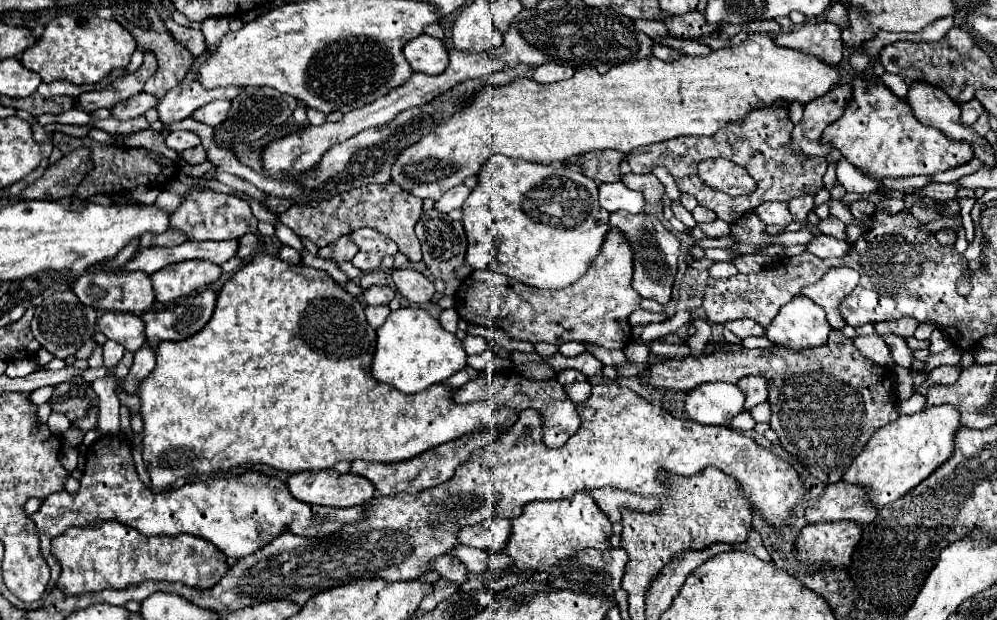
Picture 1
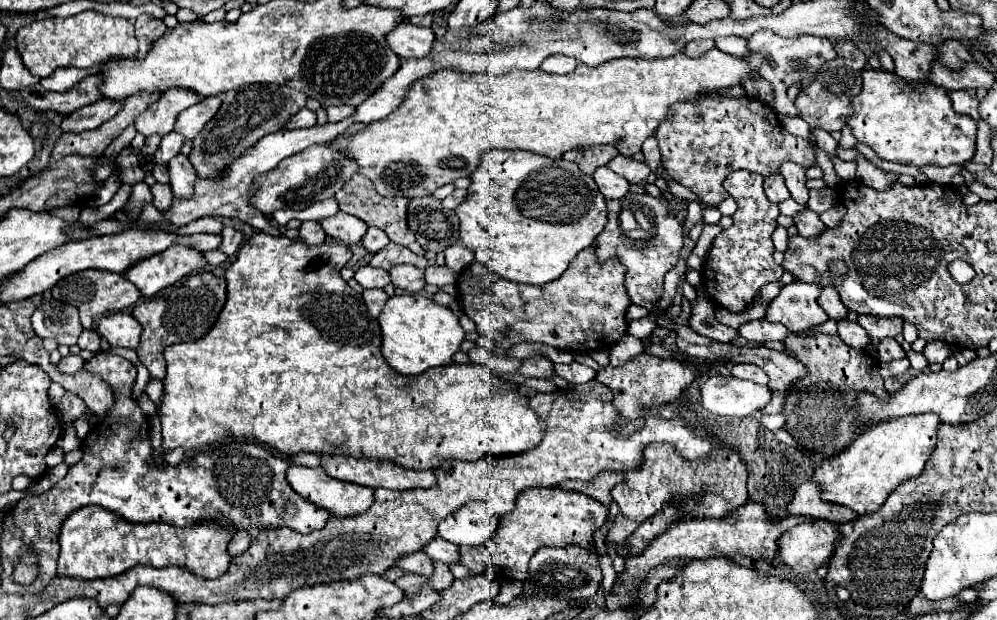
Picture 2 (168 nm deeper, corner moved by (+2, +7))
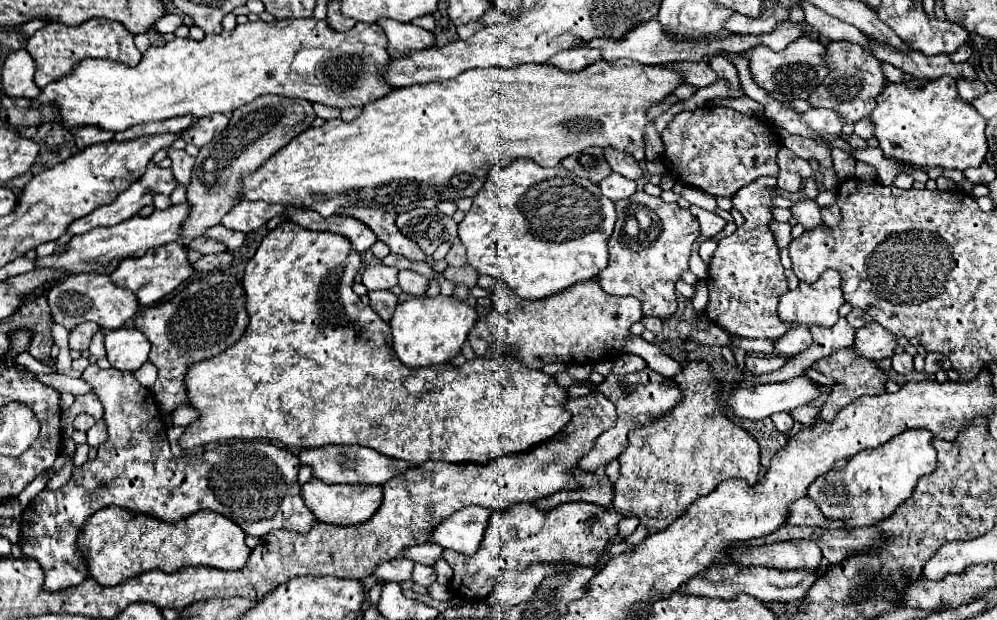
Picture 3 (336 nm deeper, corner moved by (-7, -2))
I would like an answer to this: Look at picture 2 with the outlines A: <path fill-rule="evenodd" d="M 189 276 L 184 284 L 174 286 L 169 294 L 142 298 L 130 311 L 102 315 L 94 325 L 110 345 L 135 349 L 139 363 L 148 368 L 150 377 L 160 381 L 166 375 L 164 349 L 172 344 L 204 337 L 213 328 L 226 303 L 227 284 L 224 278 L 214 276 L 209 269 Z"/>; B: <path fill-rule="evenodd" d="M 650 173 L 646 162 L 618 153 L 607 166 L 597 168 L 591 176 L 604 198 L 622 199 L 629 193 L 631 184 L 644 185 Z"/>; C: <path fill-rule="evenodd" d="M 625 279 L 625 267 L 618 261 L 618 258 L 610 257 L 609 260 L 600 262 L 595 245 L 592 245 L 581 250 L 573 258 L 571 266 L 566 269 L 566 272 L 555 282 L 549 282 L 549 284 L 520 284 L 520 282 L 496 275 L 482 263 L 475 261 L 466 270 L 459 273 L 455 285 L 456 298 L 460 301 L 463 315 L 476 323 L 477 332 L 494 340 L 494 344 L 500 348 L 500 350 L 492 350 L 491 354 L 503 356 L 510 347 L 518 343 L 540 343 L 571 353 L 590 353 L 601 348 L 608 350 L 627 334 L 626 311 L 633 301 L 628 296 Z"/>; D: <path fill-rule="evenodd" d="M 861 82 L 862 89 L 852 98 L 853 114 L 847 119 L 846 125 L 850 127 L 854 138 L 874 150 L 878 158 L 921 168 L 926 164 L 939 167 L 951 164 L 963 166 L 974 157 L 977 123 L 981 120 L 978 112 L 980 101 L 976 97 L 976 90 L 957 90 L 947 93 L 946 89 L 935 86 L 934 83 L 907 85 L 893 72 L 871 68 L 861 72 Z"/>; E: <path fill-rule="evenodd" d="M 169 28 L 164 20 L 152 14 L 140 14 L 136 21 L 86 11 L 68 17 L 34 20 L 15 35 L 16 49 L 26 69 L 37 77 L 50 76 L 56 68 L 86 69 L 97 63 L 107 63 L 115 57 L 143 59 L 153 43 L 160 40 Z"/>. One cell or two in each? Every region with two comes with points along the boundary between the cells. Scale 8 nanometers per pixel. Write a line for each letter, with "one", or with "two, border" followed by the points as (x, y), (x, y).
A: two, border (130, 311), (130, 314), (142, 329), (135, 348)
B: two, border (606, 166), (621, 175), (630, 184)
C: one
D: two, border (948, 93), (947, 96), (953, 108), (959, 113), (964, 113), (976, 123)
E: two, border (134, 22), (134, 35), (138, 44), (135, 58)

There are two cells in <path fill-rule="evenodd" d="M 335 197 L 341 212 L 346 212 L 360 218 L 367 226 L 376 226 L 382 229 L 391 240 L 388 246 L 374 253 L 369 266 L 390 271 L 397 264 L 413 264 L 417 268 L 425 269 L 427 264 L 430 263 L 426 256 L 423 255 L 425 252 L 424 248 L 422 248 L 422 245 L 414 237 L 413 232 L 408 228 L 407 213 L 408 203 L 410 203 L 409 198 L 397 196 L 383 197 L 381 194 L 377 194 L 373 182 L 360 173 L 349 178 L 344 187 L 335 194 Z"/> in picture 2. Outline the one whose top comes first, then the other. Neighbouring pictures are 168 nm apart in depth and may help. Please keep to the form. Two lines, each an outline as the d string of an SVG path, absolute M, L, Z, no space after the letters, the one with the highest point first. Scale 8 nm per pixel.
M360 173L349 178L348 182L344 184L344 187L335 194L335 197L341 212L346 212L360 218L367 226L376 226L382 229L391 242L405 246L408 250L414 252L414 254L424 254L424 248L422 248L422 245L420 245L416 237L414 237L413 232L408 228L407 213L408 203L410 203L409 198L397 196L383 197L381 194L377 194L373 182L369 181L369 178L365 178L365 176Z
M390 241L388 246L374 253L369 266L390 271L390 269L393 266L397 266L397 264L413 264L413 266L417 266L417 268L425 269L428 263L430 262L426 256L416 255L405 246L400 246Z

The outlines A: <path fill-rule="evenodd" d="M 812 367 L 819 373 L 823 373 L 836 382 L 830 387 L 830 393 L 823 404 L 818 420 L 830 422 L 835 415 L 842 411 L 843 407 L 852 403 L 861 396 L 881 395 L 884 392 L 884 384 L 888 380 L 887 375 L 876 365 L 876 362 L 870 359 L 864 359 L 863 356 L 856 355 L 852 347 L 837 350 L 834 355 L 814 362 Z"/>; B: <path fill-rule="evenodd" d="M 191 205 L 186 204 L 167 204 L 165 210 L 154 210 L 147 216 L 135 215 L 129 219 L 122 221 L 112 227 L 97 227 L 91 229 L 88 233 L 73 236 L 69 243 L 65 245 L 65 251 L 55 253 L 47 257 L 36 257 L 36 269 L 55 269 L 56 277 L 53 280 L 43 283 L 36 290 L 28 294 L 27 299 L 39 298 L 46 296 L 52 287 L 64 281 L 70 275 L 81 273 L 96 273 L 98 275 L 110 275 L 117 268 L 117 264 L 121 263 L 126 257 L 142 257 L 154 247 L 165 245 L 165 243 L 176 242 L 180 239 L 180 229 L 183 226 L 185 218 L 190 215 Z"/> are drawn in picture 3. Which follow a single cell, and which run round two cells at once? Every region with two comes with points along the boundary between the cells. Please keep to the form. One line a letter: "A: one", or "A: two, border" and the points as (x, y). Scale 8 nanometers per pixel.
A: one
B: one

